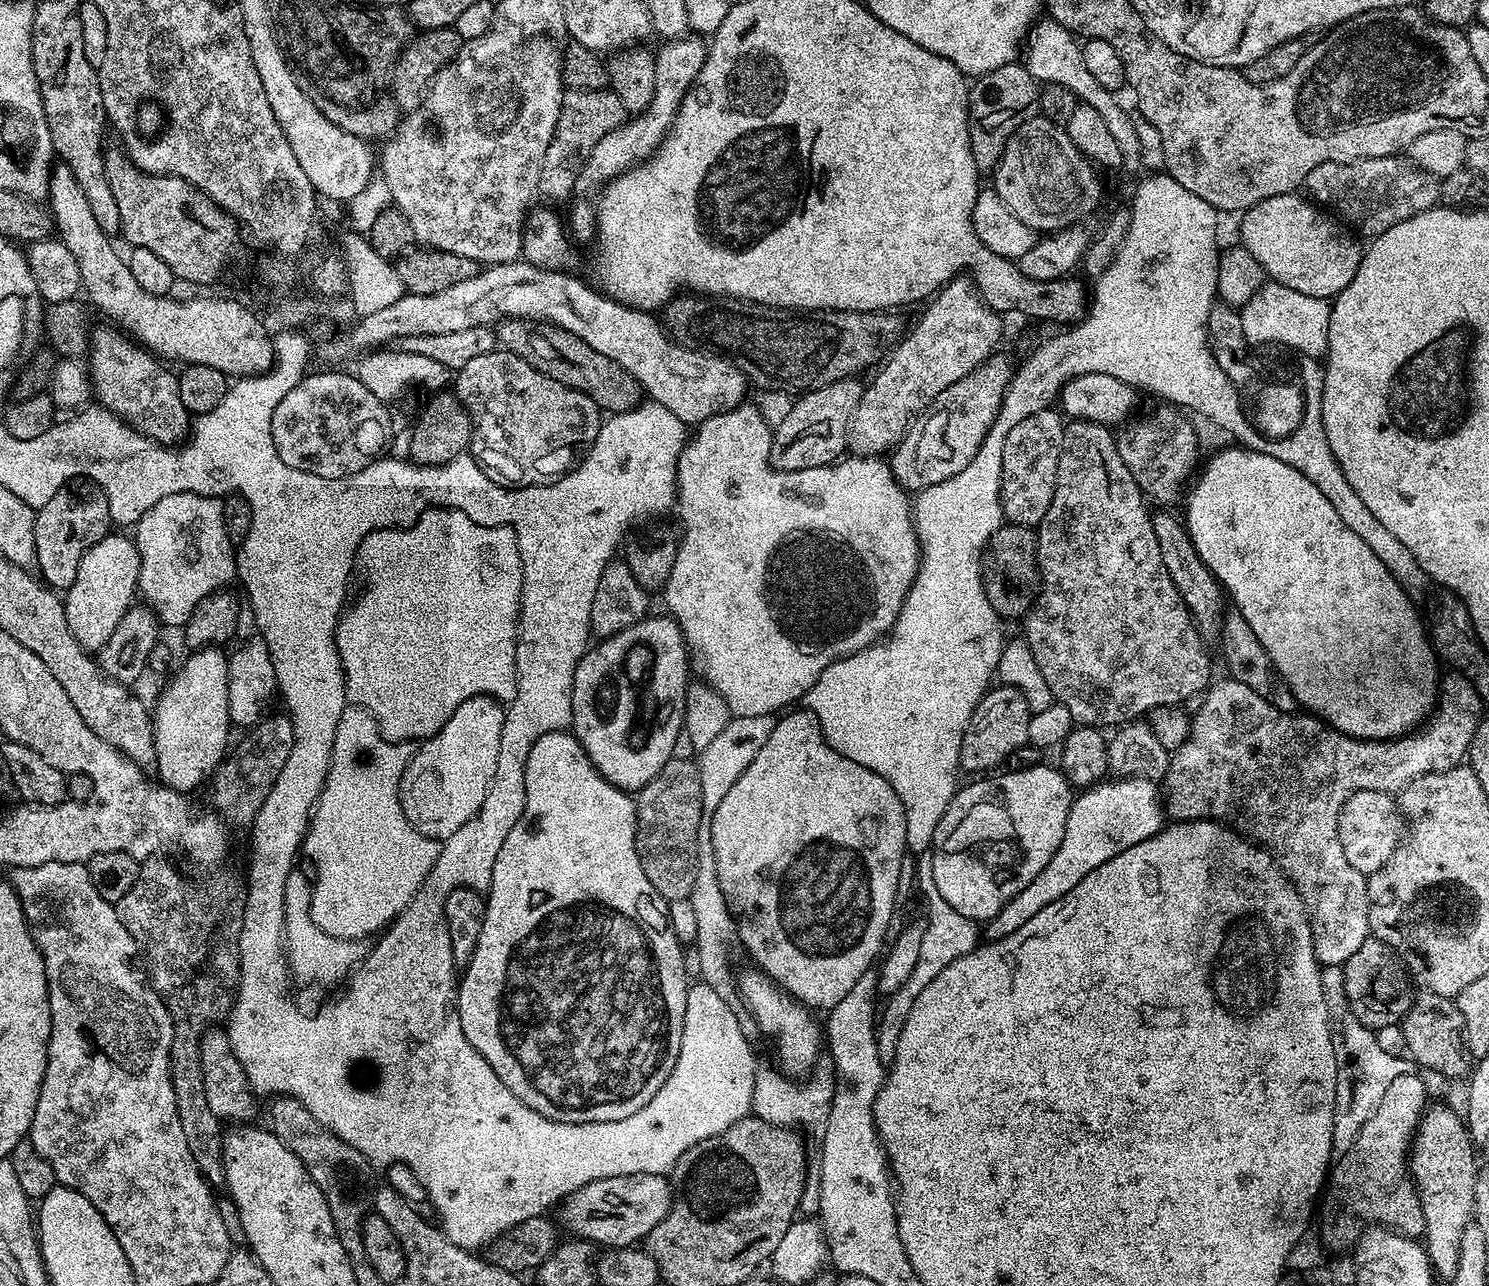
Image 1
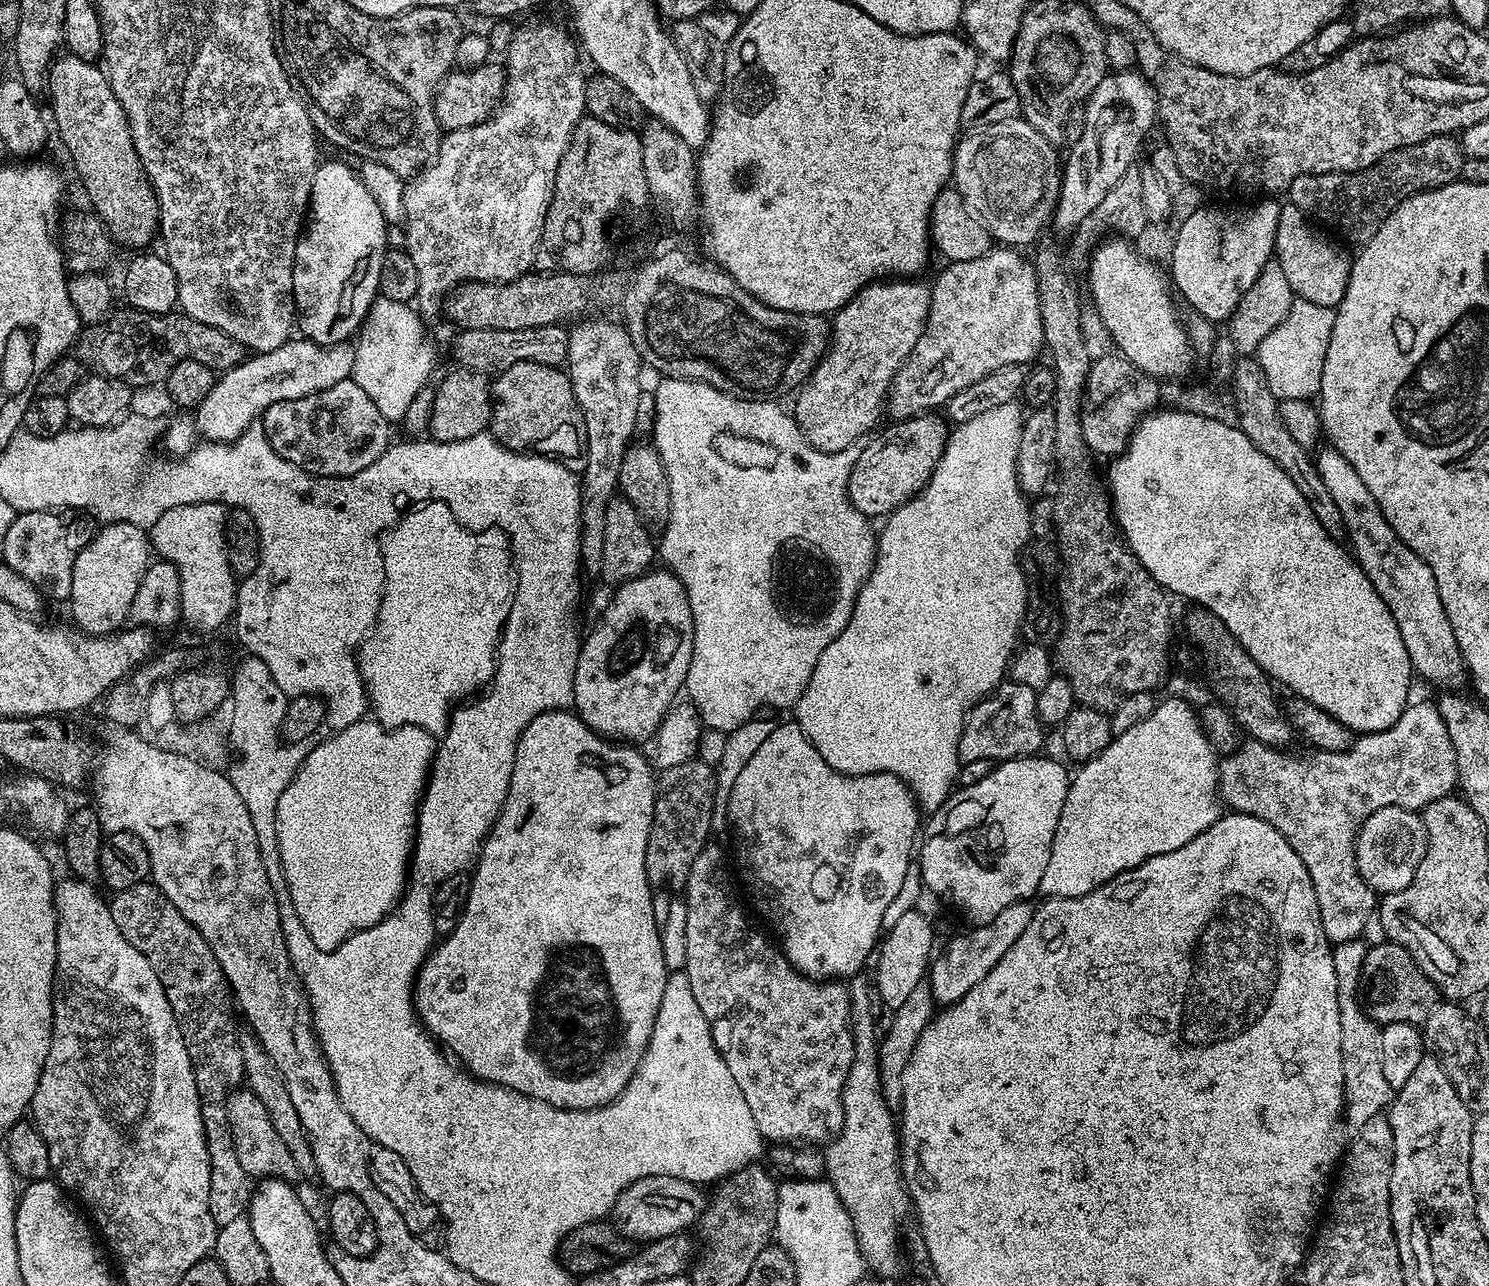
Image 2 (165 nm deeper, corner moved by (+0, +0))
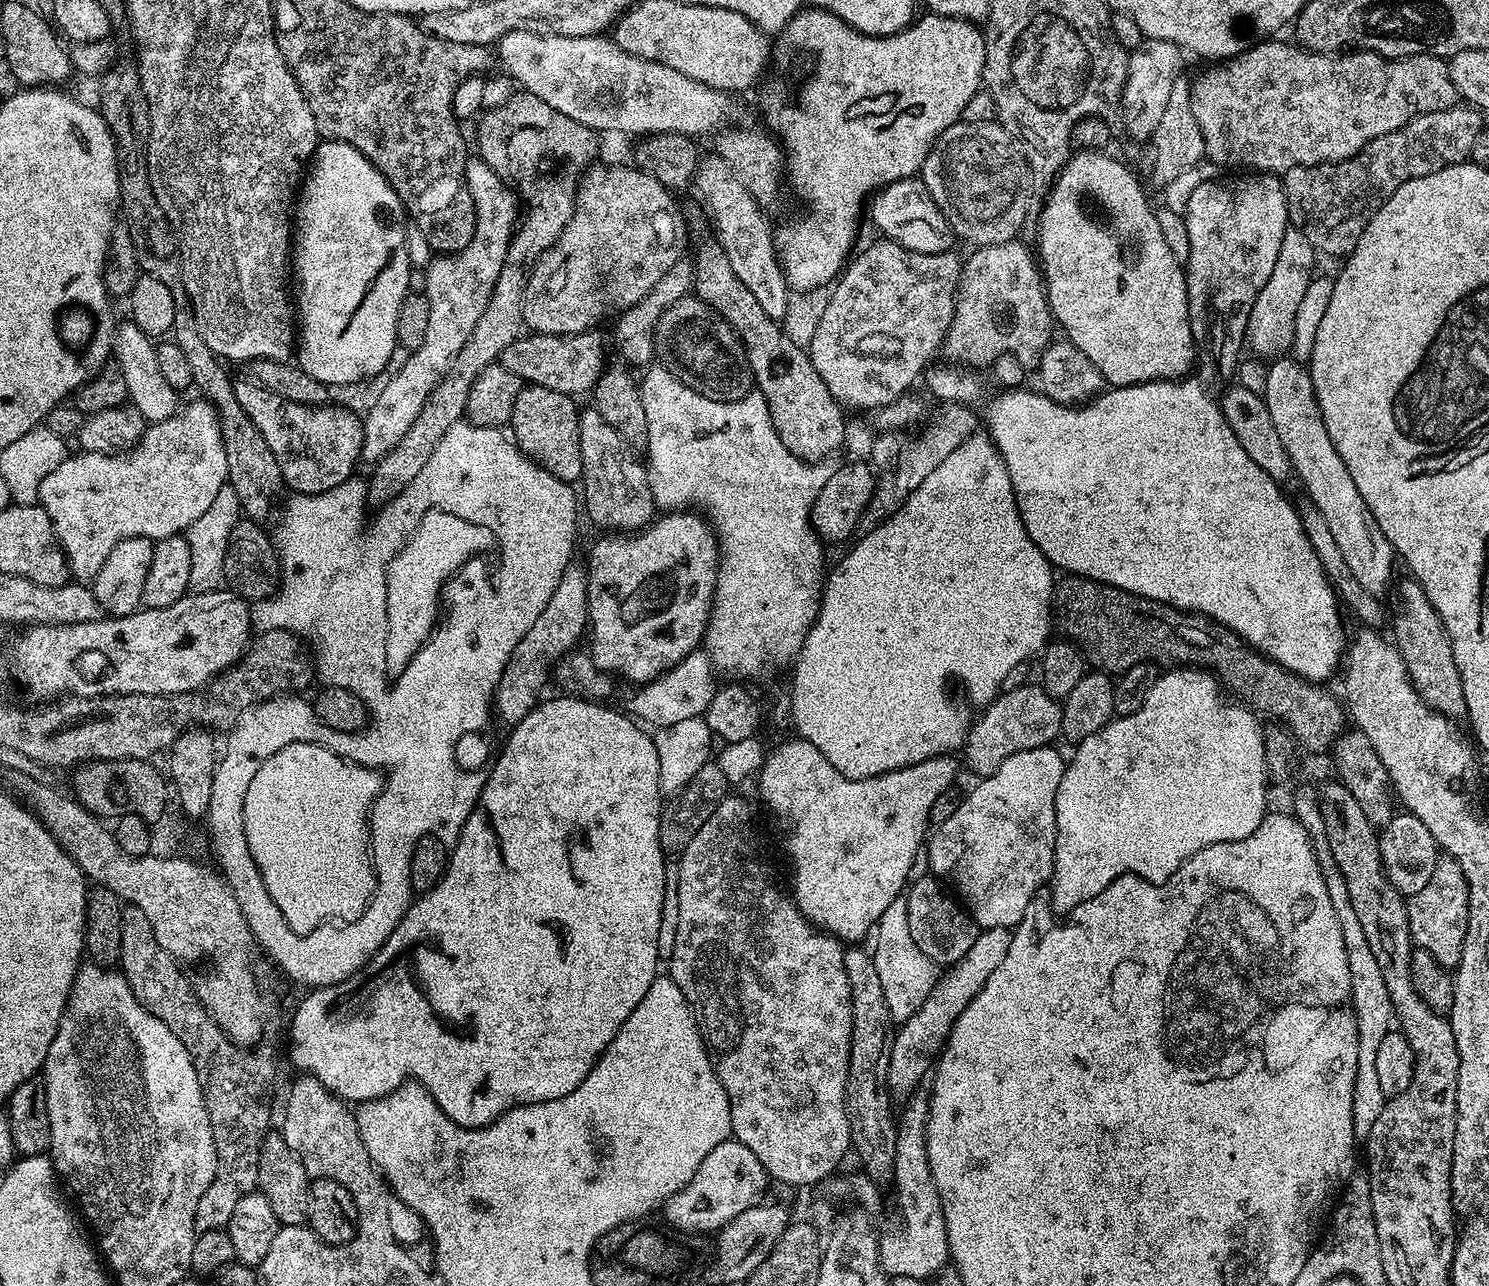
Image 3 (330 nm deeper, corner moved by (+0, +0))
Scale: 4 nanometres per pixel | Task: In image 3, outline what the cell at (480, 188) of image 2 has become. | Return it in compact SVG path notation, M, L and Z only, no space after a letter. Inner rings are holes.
M479 158L469 159L465 163L464 180L468 183L476 211L474 238L470 238L470 246L466 246L466 250L437 255L429 262L423 273L425 276L422 295L430 302L430 326L426 326L426 339L423 340L422 346L418 346L418 350L407 353L408 361L396 373L392 372L389 375L382 394L379 394L373 405L367 406L368 416L363 417L364 441L360 451L361 461L379 462L390 450L394 450L394 446L398 446L398 442L402 442L402 434L406 434L406 430L410 430L414 418L418 418L422 406L426 406L426 398L430 398L434 386L438 386L438 382L442 382L446 370L450 370L450 362L454 362L454 358L458 358L458 350L462 350L466 338L470 338L470 330L474 330L474 326L478 326L478 318L482 318L482 310L502 274L506 250L510 246L512 233L515 232L518 223L517 197L514 195L513 189L506 186L505 181L500 179L495 170L485 160Z

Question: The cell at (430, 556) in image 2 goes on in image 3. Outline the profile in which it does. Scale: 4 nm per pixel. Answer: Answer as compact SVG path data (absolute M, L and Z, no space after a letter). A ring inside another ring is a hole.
M429 508L427 514L420 519L418 526L408 536L406 543L399 545L395 558L388 567L386 578L386 618L388 633L386 634L387 671L399 674L414 658L414 654L428 641L438 623L438 609L442 604L442 589L469 560L483 557L483 552L494 548L494 537L486 526L478 526L474 522L466 522L466 518L458 518L454 514L444 512L441 508Z

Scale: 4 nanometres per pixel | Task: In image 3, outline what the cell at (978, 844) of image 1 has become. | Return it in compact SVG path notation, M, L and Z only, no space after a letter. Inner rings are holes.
M1049 746L1047 748L1035 748L1034 750L1022 750L1022 754L1010 754L1010 758L1006 758L1006 762L1002 762L1002 766L998 766L998 770L994 770L994 774L983 777L977 783L980 785L969 796L965 795L961 799L958 810L954 810L954 814L950 814L950 818L946 818L946 822L935 825L934 831L927 837L926 856L928 852L928 864L932 867L929 868L931 875L939 878L955 893L959 903L963 905L968 915L976 923L977 929L1015 929L1026 914L1026 906L1030 906L1030 902L1037 899L1039 892L1036 891L1043 884L1045 887L1052 879L1052 867L1056 861L1056 795L1058 794L1058 782L1062 782L1062 774L1066 763L1065 757L1060 757L1054 749L1055 747Z

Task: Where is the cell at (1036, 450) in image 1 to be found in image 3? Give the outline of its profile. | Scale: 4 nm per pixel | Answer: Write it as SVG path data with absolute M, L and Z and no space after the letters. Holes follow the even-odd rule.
M1015 239L1001 244L985 244L977 247L969 260L963 261L954 314L942 345L943 355L948 355L953 365L968 370L987 369L998 358L1013 356L1025 366L1032 366L1052 343L1054 321L1052 311L1048 308L1048 295L1044 293L1044 277L1033 249L1020 243L1019 239Z

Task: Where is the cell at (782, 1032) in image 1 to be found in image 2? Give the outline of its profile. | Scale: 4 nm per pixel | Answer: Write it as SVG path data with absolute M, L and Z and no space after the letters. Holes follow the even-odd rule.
M715 842L705 844L704 849L694 858L694 866L690 866L690 878L682 890L682 899L686 906L686 962L682 971L690 978L690 990L694 990L694 998L702 1010L712 1031L716 1049L722 1054L734 1082L738 1082L738 1090L742 1090L742 1098L746 1098L746 1106L750 1106L750 1114L754 1114L754 1122L758 1122L758 1130L765 1141L776 1146L820 1146L831 1141L839 1132L844 1115L842 1114L842 1090L846 1086L846 1074L850 1074L850 1066L854 1058L854 1038L852 1037L852 997L843 983L830 980L811 980L790 963L788 957L775 943L771 944L758 929L752 928L740 900L736 897L736 888L732 885L732 876L724 865L724 852Z

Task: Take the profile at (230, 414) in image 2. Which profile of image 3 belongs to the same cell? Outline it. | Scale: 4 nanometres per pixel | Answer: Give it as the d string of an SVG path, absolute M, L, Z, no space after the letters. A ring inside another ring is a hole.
M203 398L197 399L197 401L197 404L192 404L189 408L181 407L178 414L169 420L163 420L158 424L149 423L145 427L143 438L127 454L107 456L101 452L81 451L80 456L69 455L58 466L54 466L54 470L50 470L50 474L46 474L46 478L42 478L38 503L52 523L52 535L56 537L56 542L63 551L67 569L77 581L88 582L95 578L102 562L106 562L106 554L110 554L110 550L114 550L114 546L118 542L122 542L126 538L146 538L155 542L167 536L187 533L190 525L198 522L198 518L202 518L202 514L206 514L206 510L210 510L210 505L214 503L218 490L222 490L222 486L228 483L228 463L220 433L220 422L216 419L216 409Z

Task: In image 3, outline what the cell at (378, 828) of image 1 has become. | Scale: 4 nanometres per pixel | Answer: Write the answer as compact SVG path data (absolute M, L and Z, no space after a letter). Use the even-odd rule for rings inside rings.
M291 744L278 754L274 754L262 764L254 774L244 799L244 833L252 855L252 863L260 873L260 882L270 899L274 902L282 918L290 926L290 930L298 936L308 936L315 928L325 926L354 924L366 910L370 898L376 892L376 875L372 869L372 849L370 847L370 817L372 804L380 797L382 776L377 769L365 768L345 757L339 756L335 750L323 744Z

